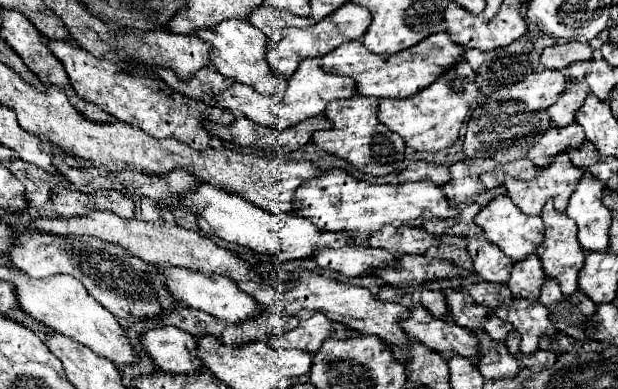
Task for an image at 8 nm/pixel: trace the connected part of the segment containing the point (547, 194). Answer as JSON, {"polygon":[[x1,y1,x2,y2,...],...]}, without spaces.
{"polygon":[[566,153,556,155,556,161,542,169,532,181,506,179,504,187,514,205,526,215,540,215,548,199,556,203,556,211,564,213,568,199,576,189,576,183,582,179,582,171,570,163]]}

